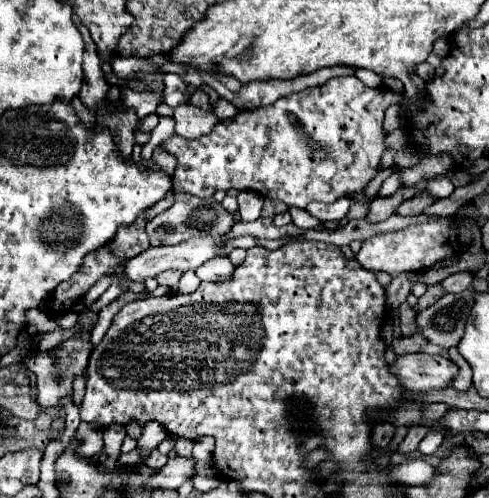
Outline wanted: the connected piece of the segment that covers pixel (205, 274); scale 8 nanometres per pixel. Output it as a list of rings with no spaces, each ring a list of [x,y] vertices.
[[[217,256],[217,258],[207,260],[207,262],[205,262],[203,266],[199,266],[195,272],[197,272],[197,276],[199,276],[201,280],[205,280],[205,282],[227,282],[227,280],[231,280],[233,270],[235,270],[235,266],[231,264],[229,258]]]

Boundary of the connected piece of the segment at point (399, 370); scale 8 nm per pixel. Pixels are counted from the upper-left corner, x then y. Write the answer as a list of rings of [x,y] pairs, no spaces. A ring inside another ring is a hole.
[[[401,354],[389,366],[389,372],[409,392],[427,392],[447,388],[457,374],[457,366],[437,354]]]

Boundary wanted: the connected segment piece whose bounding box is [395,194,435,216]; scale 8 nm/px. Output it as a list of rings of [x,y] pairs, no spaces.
[[[421,194],[417,198],[411,198],[411,200],[405,200],[397,210],[395,214],[401,214],[401,216],[415,216],[415,214],[421,214],[427,206],[431,206],[435,202],[435,198],[431,198],[429,194]]]

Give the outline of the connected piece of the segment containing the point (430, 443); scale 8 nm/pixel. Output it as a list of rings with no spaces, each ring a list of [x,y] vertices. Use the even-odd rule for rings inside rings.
[[[427,432],[427,436],[421,440],[419,444],[419,452],[425,456],[431,456],[443,442],[443,434],[441,432]]]

